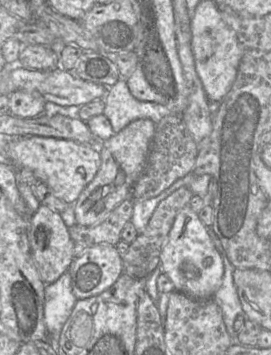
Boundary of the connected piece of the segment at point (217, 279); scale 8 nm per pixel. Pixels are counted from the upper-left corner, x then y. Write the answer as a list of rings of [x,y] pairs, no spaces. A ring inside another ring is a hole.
[[[187,205],[180,210],[160,254],[160,269],[174,284],[175,291],[198,300],[212,299],[222,284],[224,263],[198,214]]]

